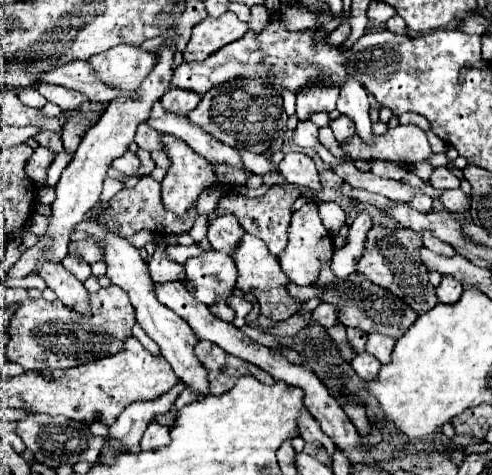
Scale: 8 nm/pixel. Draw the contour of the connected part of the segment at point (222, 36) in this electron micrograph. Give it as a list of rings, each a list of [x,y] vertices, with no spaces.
[[[224,12],[220,18],[206,18],[192,28],[192,38],[184,50],[184,60],[204,60],[222,46],[242,38],[246,32],[248,24],[234,12]]]

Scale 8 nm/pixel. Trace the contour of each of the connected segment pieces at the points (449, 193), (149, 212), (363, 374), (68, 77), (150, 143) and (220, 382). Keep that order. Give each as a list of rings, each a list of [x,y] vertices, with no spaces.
[[[458,188],[458,190],[442,190],[442,192],[440,192],[440,202],[444,204],[444,208],[446,208],[448,212],[464,214],[464,212],[468,210],[470,198],[468,198],[468,194],[464,194],[460,188]]]
[[[144,176],[140,178],[140,182],[134,186],[134,188],[124,188],[120,190],[114,198],[112,198],[112,204],[110,204],[110,218],[108,222],[118,226],[122,236],[132,236],[136,234],[138,230],[152,230],[154,234],[164,234],[164,236],[170,236],[170,234],[182,234],[182,232],[188,232],[192,228],[196,220],[196,206],[190,208],[190,212],[184,216],[184,218],[178,218],[174,216],[170,210],[166,210],[162,206],[162,200],[160,200],[160,184],[156,180],[152,180],[150,176]]]
[[[366,352],[364,354],[356,354],[356,358],[350,362],[350,366],[366,382],[374,380],[378,376],[378,370],[380,370],[380,362],[372,354],[366,354]]]
[[[74,60],[72,64],[62,64],[58,68],[50,68],[48,72],[44,72],[40,76],[40,80],[48,82],[48,84],[60,84],[60,86],[78,90],[78,92],[86,94],[90,100],[96,100],[96,102],[100,102],[100,100],[110,102],[116,96],[128,94],[128,92],[122,92],[122,90],[116,90],[116,88],[110,88],[110,86],[102,84],[92,74],[90,64],[88,62],[78,62],[78,60]]]
[[[140,124],[140,126],[138,126],[134,142],[136,142],[142,150],[148,150],[148,152],[164,150],[164,144],[162,144],[162,134],[160,134],[158,130],[150,128],[148,124]]]
[[[200,340],[194,346],[194,354],[208,372],[210,394],[214,394],[214,396],[230,390],[236,384],[236,380],[240,376],[246,376],[246,374],[250,374],[250,376],[258,378],[260,382],[266,382],[266,384],[270,384],[270,380],[274,380],[268,372],[262,372],[258,366],[246,364],[246,362],[238,360],[236,356],[230,356],[228,352],[210,344],[208,340]]]

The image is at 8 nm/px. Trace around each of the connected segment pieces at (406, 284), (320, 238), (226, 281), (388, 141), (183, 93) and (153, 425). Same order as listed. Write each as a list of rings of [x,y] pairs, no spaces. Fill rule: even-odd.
[[[372,226],[366,236],[366,248],[362,254],[362,260],[358,262],[358,272],[364,274],[370,282],[390,290],[394,296],[408,302],[416,312],[426,312],[438,304],[434,288],[428,282],[428,272],[418,256],[418,244],[420,236],[414,230],[406,228],[394,228],[388,230],[384,226]]]
[[[314,202],[304,204],[300,210],[292,214],[292,222],[288,228],[288,246],[282,252],[282,256],[278,256],[284,274],[298,286],[310,286],[320,276],[322,266],[332,260],[332,254],[334,254],[334,242],[318,216],[318,206]]]
[[[208,250],[196,258],[188,258],[184,270],[186,282],[192,282],[192,294],[204,304],[212,304],[216,296],[224,298],[232,292],[238,276],[234,260],[218,250]]]
[[[418,126],[390,128],[386,134],[374,138],[374,148],[366,146],[358,136],[352,136],[346,144],[342,144],[342,148],[352,160],[390,160],[390,162],[398,162],[398,164],[406,164],[406,166],[426,162],[432,156],[432,148],[426,140],[426,132],[420,130]]]
[[[180,88],[166,90],[164,96],[160,98],[160,104],[168,112],[174,112],[180,116],[186,116],[190,110],[194,110],[198,106],[198,102],[200,102],[200,94],[194,94],[190,90],[180,90]]]
[[[150,422],[144,436],[142,436],[142,450],[156,450],[156,448],[162,448],[170,442],[170,428],[168,426],[162,426],[158,422]]]

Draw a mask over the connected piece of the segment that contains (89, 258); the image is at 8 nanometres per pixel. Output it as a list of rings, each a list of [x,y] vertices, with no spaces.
[[[88,238],[88,240],[82,240],[82,242],[72,242],[68,252],[80,256],[88,264],[94,264],[94,262],[102,260],[102,250],[100,250],[100,244],[98,244],[96,238]]]

